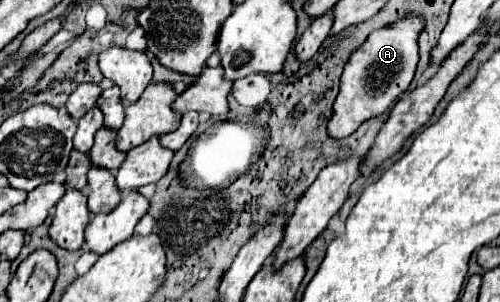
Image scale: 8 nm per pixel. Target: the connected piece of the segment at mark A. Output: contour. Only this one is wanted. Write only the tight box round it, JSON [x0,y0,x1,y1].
[328,17,422,137]

